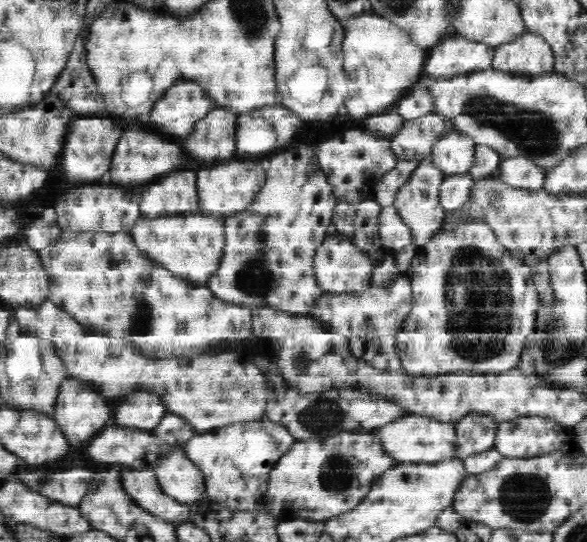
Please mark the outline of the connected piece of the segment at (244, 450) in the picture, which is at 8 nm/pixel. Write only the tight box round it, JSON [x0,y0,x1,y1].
[182,417,296,513]

